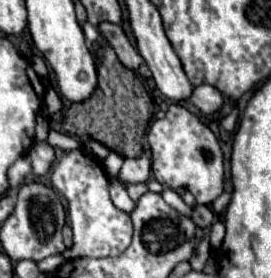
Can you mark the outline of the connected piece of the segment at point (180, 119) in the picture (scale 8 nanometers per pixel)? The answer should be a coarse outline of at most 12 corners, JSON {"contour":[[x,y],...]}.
{"contour":[[182,103],[148,131],[152,173],[210,205],[224,189],[212,129]]}

